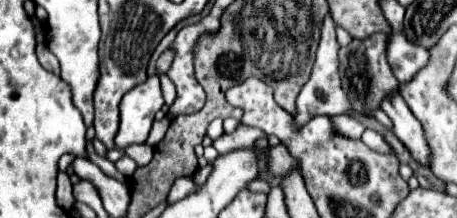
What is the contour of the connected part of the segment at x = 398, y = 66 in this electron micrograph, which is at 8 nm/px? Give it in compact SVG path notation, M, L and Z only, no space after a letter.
M393 32L389 36L387 60L389 60L391 72L403 84L403 82L411 80L417 74L417 70L427 64L429 52L425 48L419 48L417 44L409 42L403 34Z

